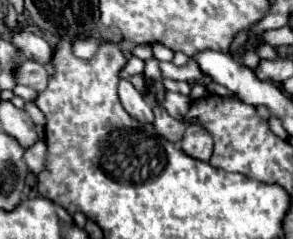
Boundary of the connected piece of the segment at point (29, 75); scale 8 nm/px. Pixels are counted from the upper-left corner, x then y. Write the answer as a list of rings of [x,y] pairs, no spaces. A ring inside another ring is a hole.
[[[26,61],[18,71],[16,71],[16,81],[20,85],[28,85],[36,91],[44,91],[46,83],[48,83],[48,73],[44,69],[42,63],[34,63],[34,61]]]

